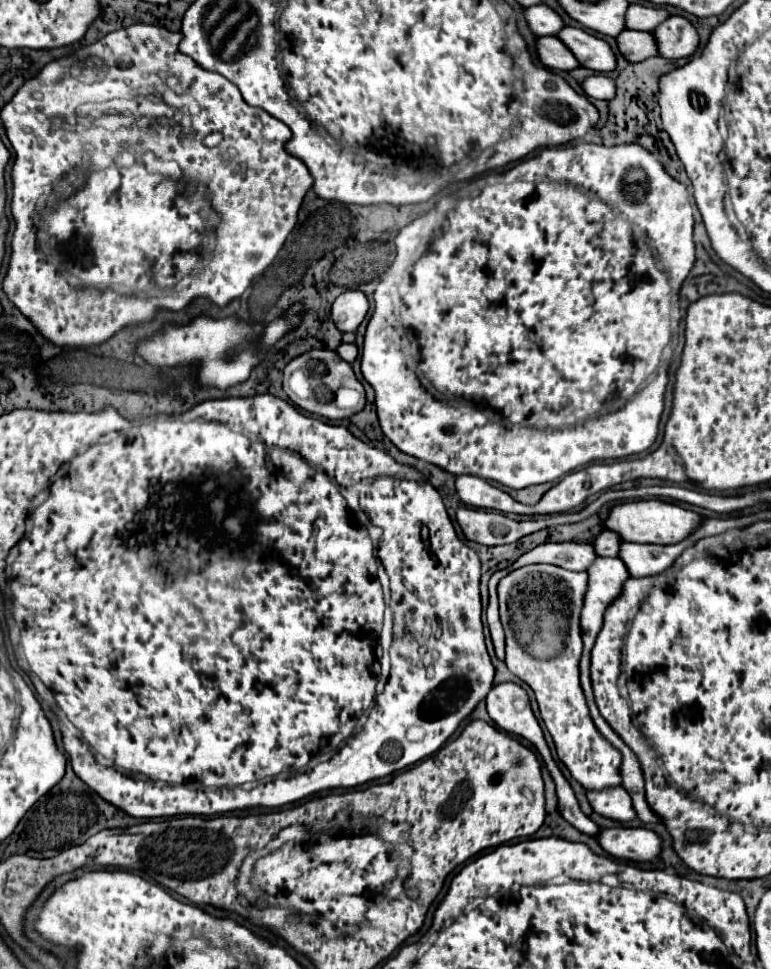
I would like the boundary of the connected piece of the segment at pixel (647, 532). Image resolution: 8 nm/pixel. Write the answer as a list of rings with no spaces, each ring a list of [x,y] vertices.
[[[649,499],[649,501],[629,501],[629,503],[619,503],[615,505],[607,519],[605,519],[605,529],[615,531],[621,535],[621,541],[635,541],[635,543],[661,543],[661,545],[669,545],[669,543],[679,543],[683,541],[687,535],[691,535],[701,523],[701,517],[693,511],[681,509],[675,503],[665,503],[665,501],[657,501],[657,499]]]

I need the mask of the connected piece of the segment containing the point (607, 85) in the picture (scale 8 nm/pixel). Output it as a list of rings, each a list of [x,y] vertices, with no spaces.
[[[593,75],[581,81],[583,95],[593,97],[593,99],[613,99],[615,97],[615,81],[605,77],[605,75]]]

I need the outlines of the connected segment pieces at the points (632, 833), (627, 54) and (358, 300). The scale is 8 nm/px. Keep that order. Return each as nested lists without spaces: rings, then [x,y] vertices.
[[[643,827],[599,829],[597,841],[613,857],[631,861],[649,861],[661,851],[661,839]]]
[[[625,29],[617,37],[617,49],[629,63],[639,63],[643,59],[649,59],[657,55],[657,45],[651,33],[643,31],[629,31]]]
[[[345,291],[331,305],[331,319],[339,331],[355,331],[369,311],[369,301],[361,291]]]

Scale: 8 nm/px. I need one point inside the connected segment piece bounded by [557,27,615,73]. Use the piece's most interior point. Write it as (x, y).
(591, 52)

